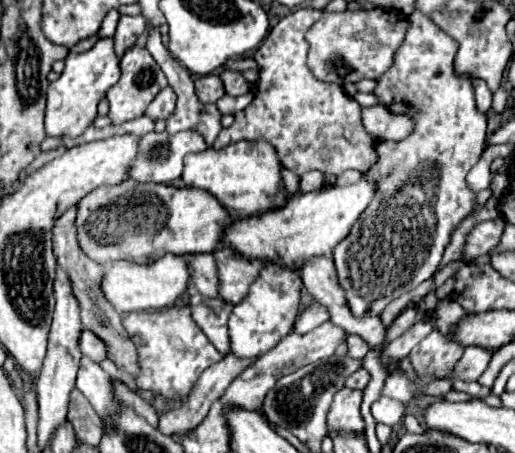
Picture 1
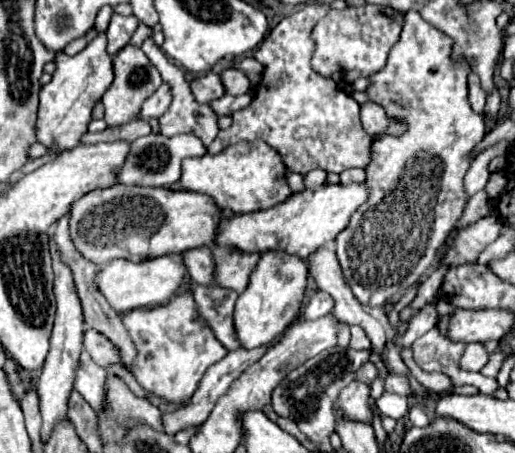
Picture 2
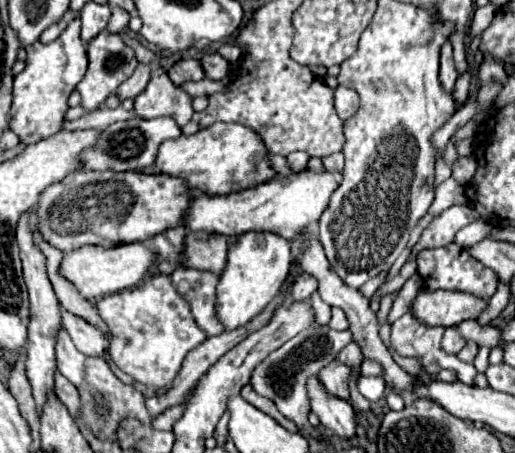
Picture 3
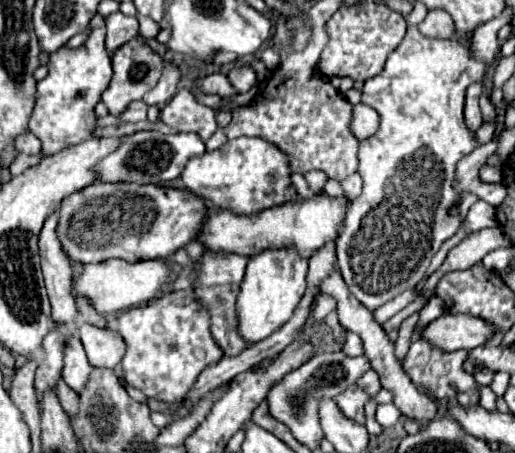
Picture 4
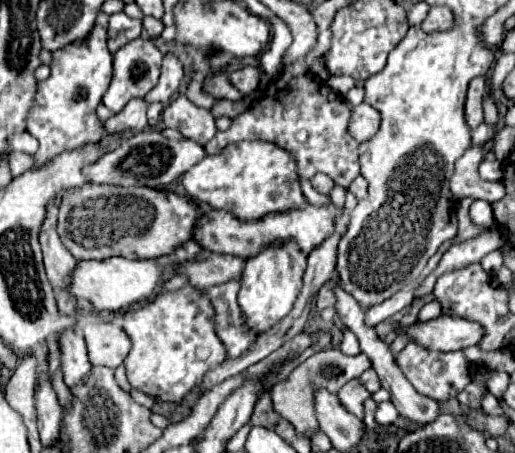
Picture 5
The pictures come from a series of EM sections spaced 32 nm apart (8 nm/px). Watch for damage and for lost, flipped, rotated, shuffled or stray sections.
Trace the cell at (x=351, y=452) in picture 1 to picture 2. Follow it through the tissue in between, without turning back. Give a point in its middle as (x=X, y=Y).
(x=358, y=439)

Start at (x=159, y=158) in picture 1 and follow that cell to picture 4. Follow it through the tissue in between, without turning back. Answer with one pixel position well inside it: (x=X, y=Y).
(x=149, y=157)

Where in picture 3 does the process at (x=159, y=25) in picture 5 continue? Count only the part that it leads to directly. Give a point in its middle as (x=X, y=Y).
(x=119, y=20)

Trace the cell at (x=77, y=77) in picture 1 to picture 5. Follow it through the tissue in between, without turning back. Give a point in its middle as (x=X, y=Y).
(x=64, y=118)

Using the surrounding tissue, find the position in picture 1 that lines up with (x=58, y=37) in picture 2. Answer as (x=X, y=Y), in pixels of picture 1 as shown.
(x=65, y=36)

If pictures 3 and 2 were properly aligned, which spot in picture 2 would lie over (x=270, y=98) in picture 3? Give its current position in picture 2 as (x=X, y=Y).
(x=292, y=112)

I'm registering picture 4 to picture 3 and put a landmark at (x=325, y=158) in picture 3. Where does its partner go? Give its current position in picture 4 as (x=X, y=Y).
(x=341, y=178)

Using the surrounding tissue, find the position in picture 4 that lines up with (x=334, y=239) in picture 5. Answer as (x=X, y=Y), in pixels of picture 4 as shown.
(x=334, y=238)

